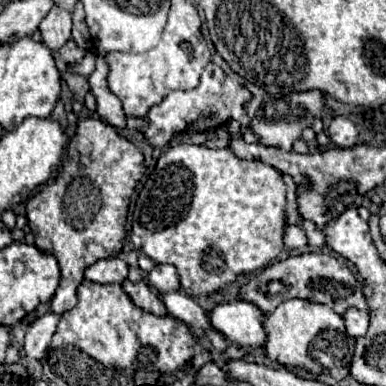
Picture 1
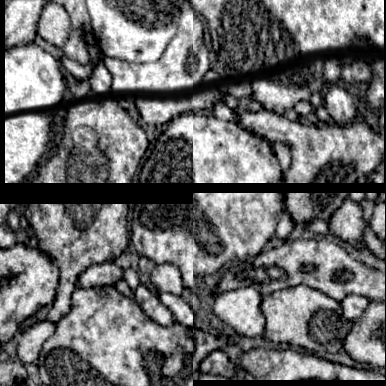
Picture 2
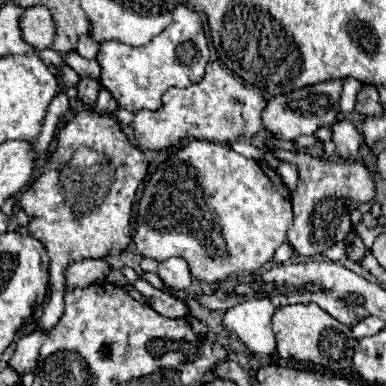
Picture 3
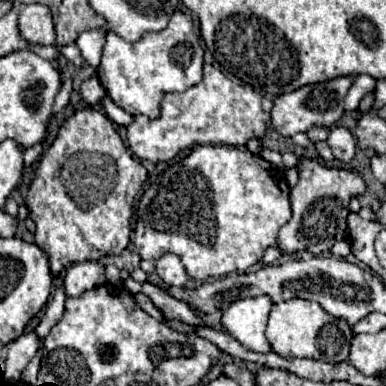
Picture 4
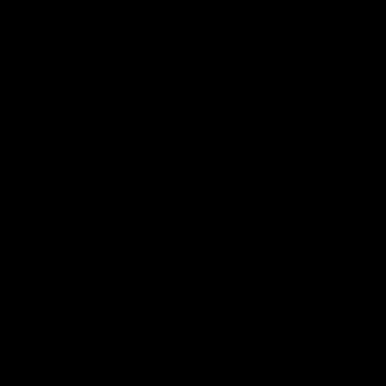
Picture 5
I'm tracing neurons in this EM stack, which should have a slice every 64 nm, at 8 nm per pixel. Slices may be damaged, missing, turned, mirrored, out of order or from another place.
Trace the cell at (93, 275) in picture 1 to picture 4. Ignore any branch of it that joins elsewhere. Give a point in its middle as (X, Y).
(84, 277)

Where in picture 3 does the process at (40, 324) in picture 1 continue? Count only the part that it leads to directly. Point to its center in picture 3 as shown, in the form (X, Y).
(25, 358)

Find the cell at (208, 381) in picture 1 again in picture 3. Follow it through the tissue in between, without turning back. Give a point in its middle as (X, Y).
(234, 372)

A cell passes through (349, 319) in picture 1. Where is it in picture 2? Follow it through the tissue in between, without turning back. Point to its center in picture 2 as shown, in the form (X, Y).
(353, 308)

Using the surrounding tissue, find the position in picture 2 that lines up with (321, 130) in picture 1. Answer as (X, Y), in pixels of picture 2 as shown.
(317, 100)

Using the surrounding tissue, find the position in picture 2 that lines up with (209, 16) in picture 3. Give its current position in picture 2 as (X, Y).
(207, 22)

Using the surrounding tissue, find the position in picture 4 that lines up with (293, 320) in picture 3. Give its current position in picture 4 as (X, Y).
(289, 319)

